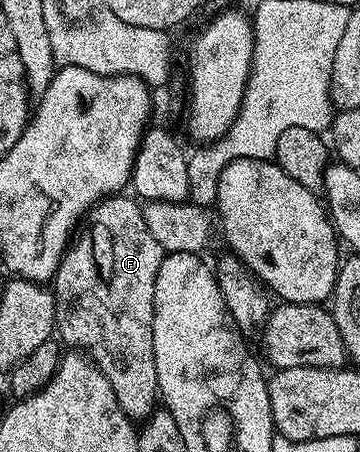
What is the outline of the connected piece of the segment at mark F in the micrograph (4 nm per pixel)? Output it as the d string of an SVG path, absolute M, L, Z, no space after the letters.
M125 193L110 195L93 206L87 222L76 232L69 250L61 259L57 274L51 280L51 290L57 318L55 331L60 342L87 353L103 377L111 381L111 389L115 389L115 397L127 418L144 421L159 403L153 348L153 310L155 277L167 253L147 230L147 221L143 221L141 212L142 204L136 198L128 199L127 196Z

